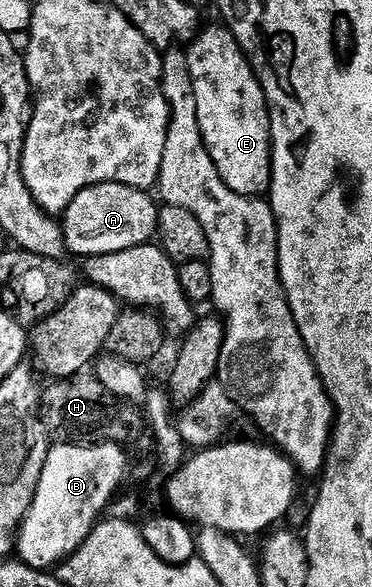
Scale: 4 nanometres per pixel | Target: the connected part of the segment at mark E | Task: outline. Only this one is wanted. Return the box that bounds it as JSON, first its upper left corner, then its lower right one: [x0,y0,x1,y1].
[186,22,271,197]

